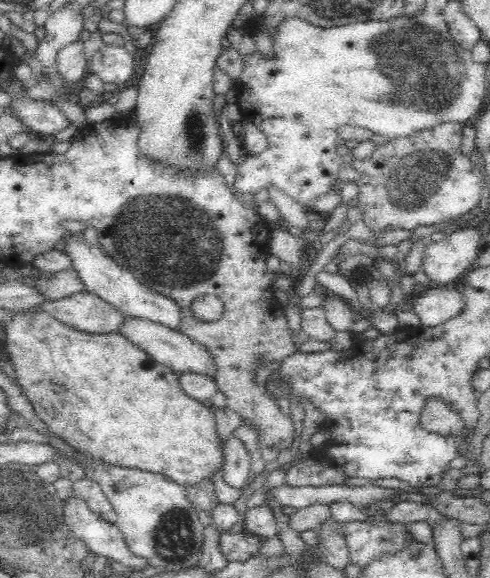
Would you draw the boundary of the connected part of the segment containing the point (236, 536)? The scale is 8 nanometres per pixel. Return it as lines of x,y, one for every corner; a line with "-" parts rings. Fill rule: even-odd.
245,531
221,533
219,538
219,547
227,562
246,561
255,556
261,546
255,535

